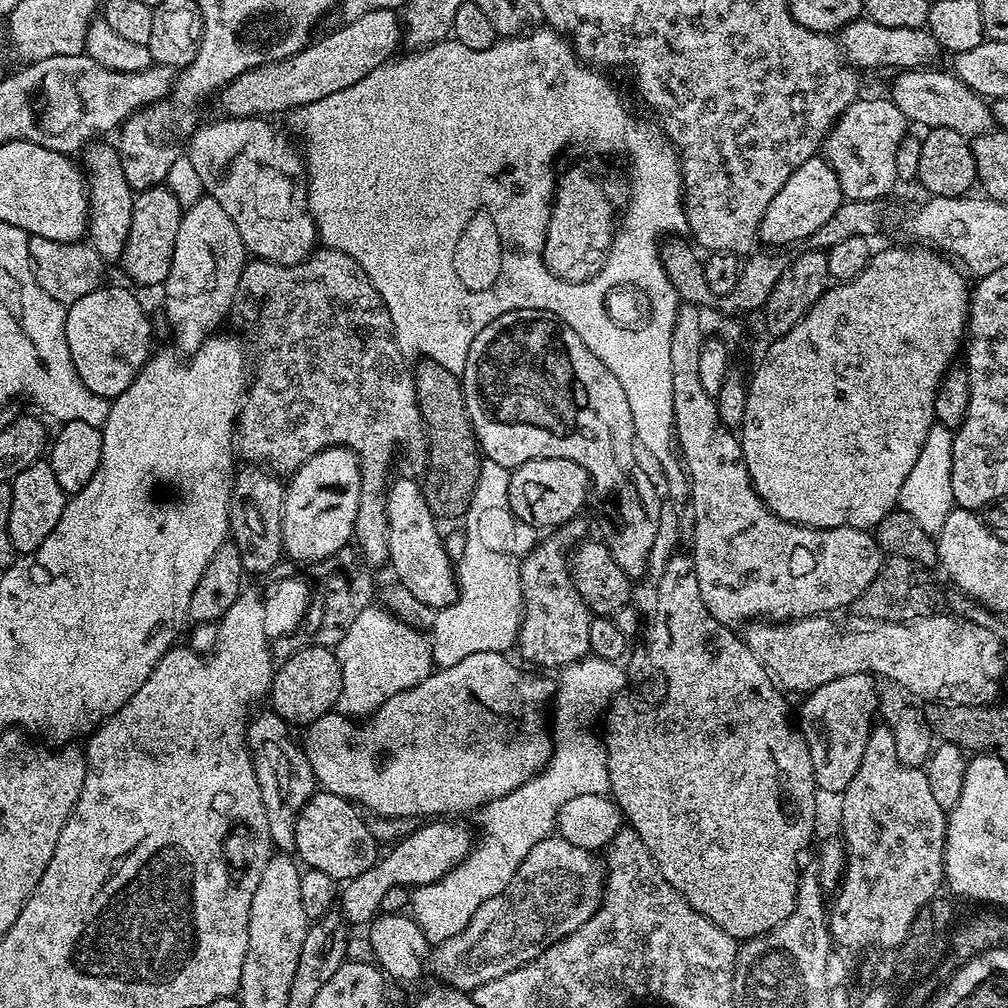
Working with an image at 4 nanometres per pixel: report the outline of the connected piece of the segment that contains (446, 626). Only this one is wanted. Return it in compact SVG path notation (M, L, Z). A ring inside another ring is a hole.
M490 459L481 463L478 486L474 486L474 498L470 498L470 510L462 517L462 527L466 534L466 554L458 561L456 600L450 606L437 611L430 629L432 663L437 669L458 666L458 662L462 662L462 658L470 658L470 654L507 653L508 647L516 644L520 623L524 617L520 567L538 543L538 532L526 522L522 522L522 518L514 514L514 510L510 510L511 477L511 471L506 466L498 466Z

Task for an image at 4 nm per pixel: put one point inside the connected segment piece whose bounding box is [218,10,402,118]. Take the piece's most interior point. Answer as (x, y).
(323, 67)

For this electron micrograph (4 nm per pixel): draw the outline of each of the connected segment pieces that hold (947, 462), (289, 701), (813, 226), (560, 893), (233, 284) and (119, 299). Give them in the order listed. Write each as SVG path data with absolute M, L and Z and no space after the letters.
M933 423L922 446L922 454L918 454L918 462L914 462L910 474L906 474L906 482L902 482L899 511L910 514L910 518L914 518L914 522L929 534L940 533L954 507L954 490L950 486L953 435L953 429Z
M309 643L287 656L275 669L270 693L271 711L282 717L289 726L307 726L322 718L339 705L342 690L342 670L331 648Z
M823 155L811 156L790 178L786 178L786 186L774 194L770 206L766 206L766 214L762 218L759 239L768 246L784 246L780 244L796 244L807 241L826 222L830 222L834 210L845 201L844 191Z
M553 834L538 842L526 858L514 870L514 878L510 878L510 886L502 890L502 894L494 894L490 902L482 902L470 922L452 938L446 938L435 945L430 952L430 968L441 985L456 988L459 992L471 992L486 982L494 982L494 978L502 978L502 974L510 974L510 970L518 970L526 962L538 958L548 949L548 945L566 938L582 922L600 909L600 899L604 896L605 869L601 861L596 860L591 851L582 846L570 846L558 834Z
M204 194L201 195L199 200L185 207L184 217L178 228L178 242L174 246L174 262L170 264L170 274L165 278L162 285L162 291L164 291L164 312L168 315L168 324L172 327L173 334L176 335L176 341L174 341L175 347L179 349L181 353L191 354L197 352L204 344L204 341L219 329L216 327L223 322L224 315L231 310L232 303L237 303L238 297L236 291L238 290L238 282L242 278L242 270L244 269L245 263L246 249L242 242L242 234L238 234L238 226L234 222L234 218L230 218L230 214L226 214L226 210L222 208L221 203L216 201L212 196Z
M108 287L96 288L86 298L67 305L66 346L70 346L78 378L86 382L88 389L99 396L115 398L134 382L153 351L152 324L131 287Z

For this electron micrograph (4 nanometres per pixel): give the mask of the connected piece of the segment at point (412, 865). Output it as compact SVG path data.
M436 818L417 832L409 831L399 842L393 843L388 853L381 855L370 870L358 874L358 878L347 881L338 892L338 908L349 925L367 926L380 912L382 897L393 886L409 890L422 884L438 882L455 864L464 859L470 848L464 828L452 818Z

